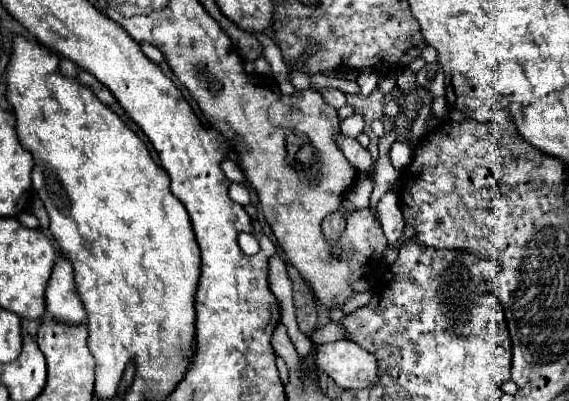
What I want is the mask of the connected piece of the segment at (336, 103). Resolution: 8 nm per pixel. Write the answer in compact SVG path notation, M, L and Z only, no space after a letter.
M322 91L322 97L332 107L344 107L346 105L346 95L340 91Z

